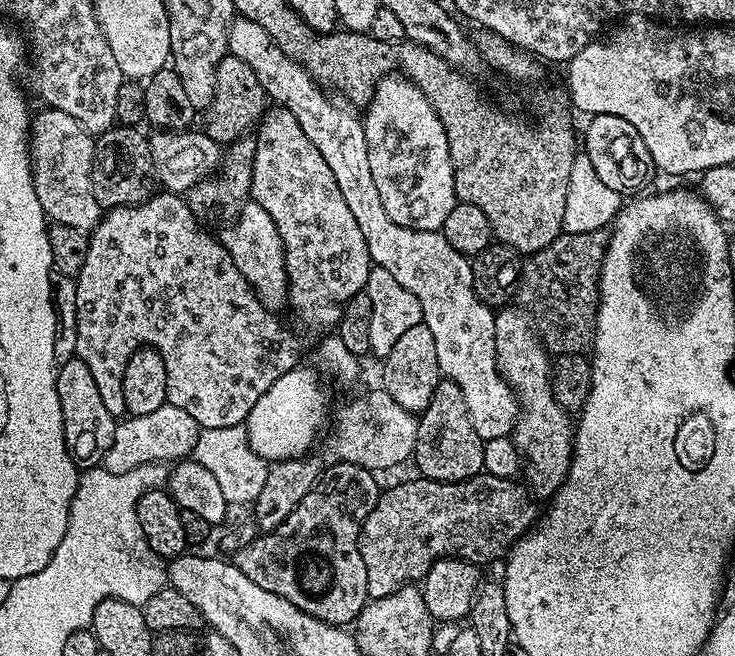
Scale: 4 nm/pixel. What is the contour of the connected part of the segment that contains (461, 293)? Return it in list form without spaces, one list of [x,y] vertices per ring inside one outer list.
[[[233,19],[228,28],[228,50],[258,74],[258,82],[269,101],[288,108],[290,114],[298,118],[298,126],[302,126],[306,138],[310,138],[322,158],[326,158],[326,166],[330,166],[334,173],[334,182],[338,182],[338,190],[342,190],[342,198],[346,198],[350,214],[354,214],[358,227],[362,229],[362,238],[366,238],[373,265],[390,270],[390,274],[394,274],[394,278],[406,286],[414,298],[418,298],[424,315],[422,322],[430,334],[434,334],[440,371],[456,383],[458,390],[462,390],[462,398],[466,398],[466,410],[470,410],[470,422],[474,422],[478,438],[486,441],[508,436],[516,426],[520,406],[512,387],[504,381],[496,365],[496,318],[493,309],[474,294],[469,257],[458,254],[458,250],[446,242],[443,231],[403,228],[390,218],[390,214],[386,214],[386,206],[382,206],[382,198],[378,198],[378,186],[374,186],[374,174],[370,174],[364,122],[357,109],[344,102],[332,104],[327,96],[329,93],[301,64],[290,59],[278,47],[276,40],[258,26],[258,22]]]

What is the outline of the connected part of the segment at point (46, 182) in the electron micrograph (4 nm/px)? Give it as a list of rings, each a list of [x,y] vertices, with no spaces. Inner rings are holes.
[[[45,107],[44,112],[35,113],[30,124],[30,155],[32,157],[32,177],[34,190],[38,194],[38,202],[42,202],[44,215],[52,224],[74,226],[74,230],[88,234],[95,228],[102,215],[98,198],[94,198],[92,189],[92,163],[96,141],[93,133],[87,132],[70,114],[62,114],[62,110]]]

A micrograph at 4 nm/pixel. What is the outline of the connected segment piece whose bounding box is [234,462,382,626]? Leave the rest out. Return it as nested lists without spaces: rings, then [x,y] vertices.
[[[343,462],[335,463],[336,464],[329,463],[327,467],[325,467],[316,487],[312,489],[310,494],[306,494],[306,498],[302,498],[302,502],[298,502],[298,506],[294,506],[294,510],[286,518],[286,522],[279,524],[272,532],[257,535],[254,542],[250,542],[245,548],[234,553],[234,562],[238,566],[238,570],[242,570],[242,574],[246,574],[246,578],[250,578],[250,582],[255,582],[257,586],[262,586],[262,590],[270,590],[270,594],[278,594],[282,598],[286,598],[286,602],[298,606],[298,610],[302,610],[322,622],[337,626],[348,626],[355,621],[356,617],[364,608],[364,605],[370,600],[368,587],[366,586],[366,566],[362,566],[362,554],[360,553],[360,528],[366,522],[370,510],[374,510],[376,500],[379,498],[382,491],[382,484],[376,481],[378,476],[375,471],[364,469],[362,466],[358,465]]]

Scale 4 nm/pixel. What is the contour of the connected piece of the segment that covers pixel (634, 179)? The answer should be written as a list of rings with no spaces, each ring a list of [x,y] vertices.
[[[598,114],[597,116],[591,117],[587,121],[589,124],[585,126],[584,132],[582,128],[582,152],[588,155],[588,164],[590,167],[591,175],[598,177],[601,182],[603,182],[606,186],[610,186],[610,190],[614,190],[615,192],[621,194],[627,194],[627,192],[635,193],[637,190],[635,188],[640,188],[643,186],[644,183],[648,180],[648,172],[651,173],[653,171],[653,166],[651,160],[648,159],[648,151],[646,150],[646,146],[642,142],[642,138],[638,134],[638,130],[634,130],[634,126],[630,126],[630,122],[626,122],[626,118],[622,118],[621,116],[615,116],[614,114]]]

